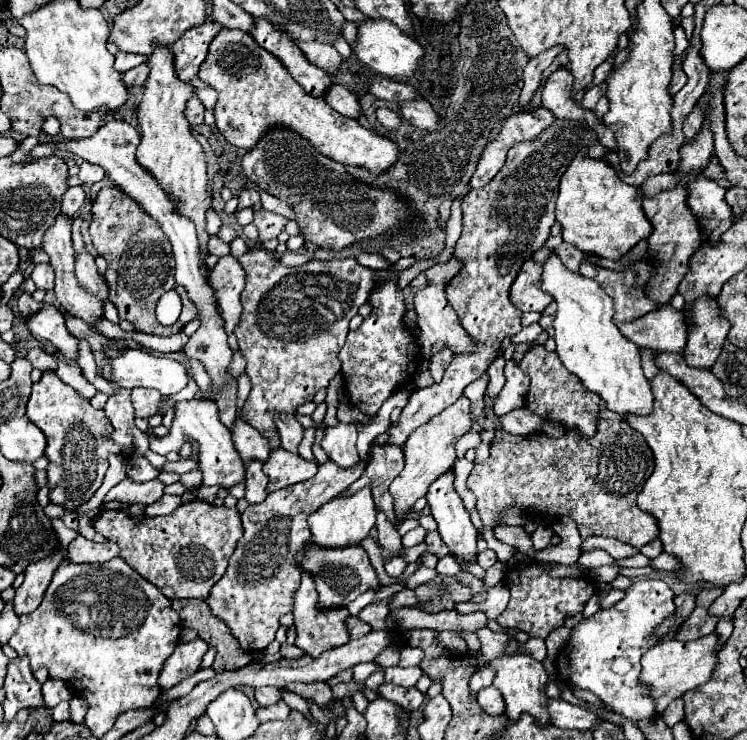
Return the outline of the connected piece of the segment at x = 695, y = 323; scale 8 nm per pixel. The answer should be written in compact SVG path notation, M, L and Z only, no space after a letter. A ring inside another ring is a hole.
M702 297L692 303L692 327L688 331L688 345L684 349L684 359L690 367L712 369L714 361L718 359L730 329L730 323L726 323L718 311L718 303L712 297Z

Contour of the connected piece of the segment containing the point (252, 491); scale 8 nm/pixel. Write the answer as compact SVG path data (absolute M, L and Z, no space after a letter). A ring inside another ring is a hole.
M252 459L246 465L246 501L262 503L268 495L266 485L268 485L268 477L262 475L262 461Z

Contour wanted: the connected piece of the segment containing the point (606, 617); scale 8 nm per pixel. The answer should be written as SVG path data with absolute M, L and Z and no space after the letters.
M646 579L632 583L632 587L626 589L626 597L612 609L598 611L572 629L572 637L558 657L558 673L574 687L592 691L600 701L610 705L614 713L628 717L632 723L656 717L654 701L646 695L646 687L638 683L640 657L656 645L652 631L666 617L672 617L674 611L674 593L664 581Z

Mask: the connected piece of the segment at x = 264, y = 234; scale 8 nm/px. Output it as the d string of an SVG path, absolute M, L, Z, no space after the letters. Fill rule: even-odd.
M256 211L254 213L254 225L260 231L260 241L268 241L268 239L276 239L284 229L286 229L288 219L270 211Z

